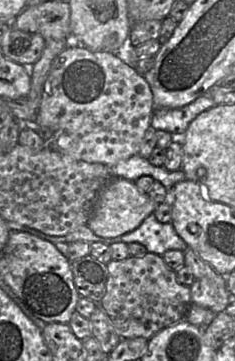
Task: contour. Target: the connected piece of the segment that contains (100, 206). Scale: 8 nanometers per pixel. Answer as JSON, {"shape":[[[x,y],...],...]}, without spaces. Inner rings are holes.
{"shape":[[[113,178],[99,192],[87,224],[98,236],[104,238],[121,236],[136,229],[158,205],[147,193],[140,191],[133,181]]]}

